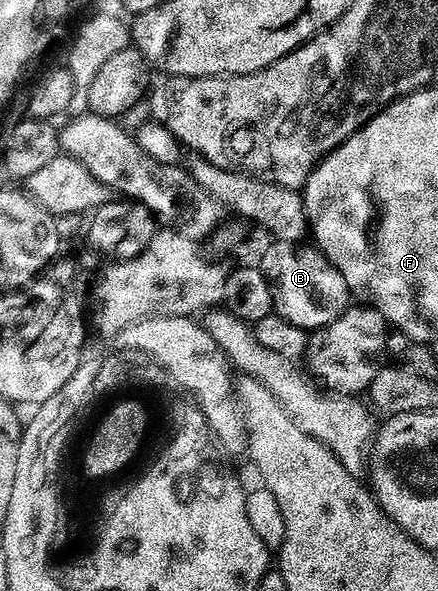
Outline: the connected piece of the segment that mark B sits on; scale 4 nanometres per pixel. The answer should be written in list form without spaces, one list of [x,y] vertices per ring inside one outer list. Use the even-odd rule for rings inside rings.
[[[268,241],[263,250],[263,259],[257,262],[269,284],[273,296],[274,313],[289,324],[297,324],[302,330],[314,332],[322,326],[333,324],[349,308],[352,301],[345,276],[333,268],[333,264],[314,245],[297,242]]]

